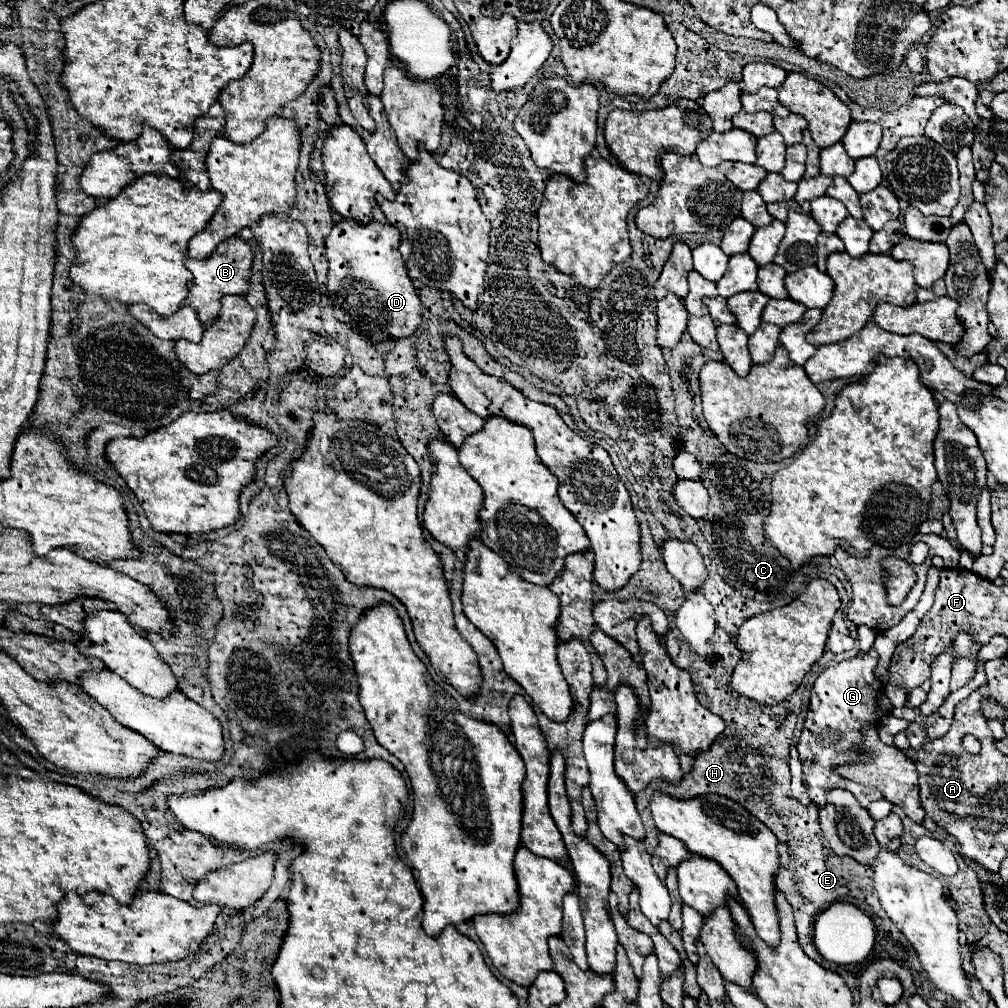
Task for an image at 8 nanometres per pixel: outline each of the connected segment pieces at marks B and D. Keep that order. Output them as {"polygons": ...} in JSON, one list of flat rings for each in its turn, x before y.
{"polygons":[[[242,238,224,240,218,250,204,260,186,258,186,268,194,274,194,282,190,284,188,302,198,310,198,318,206,324,220,314,220,298,226,294,248,294,250,290,250,268,252,268,254,252,248,242]],[[340,220,326,240,326,286,334,316,372,342,408,338,422,324,422,302,398,252,400,242,400,232,390,224,362,226,352,220]]]}

